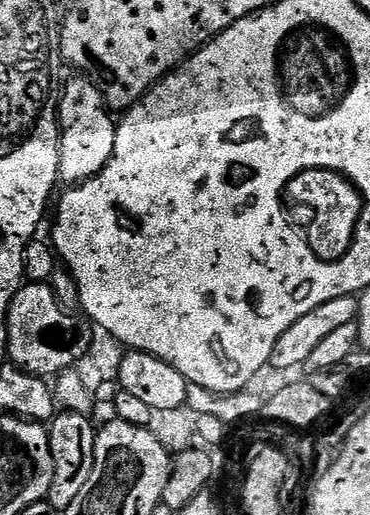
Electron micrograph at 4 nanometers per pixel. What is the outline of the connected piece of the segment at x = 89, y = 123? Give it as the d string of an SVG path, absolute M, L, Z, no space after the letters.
M74 75L65 82L58 98L58 146L60 147L60 167L58 180L63 186L83 185L92 179L112 159L116 147L118 126L106 103L106 96L91 78L85 75Z

